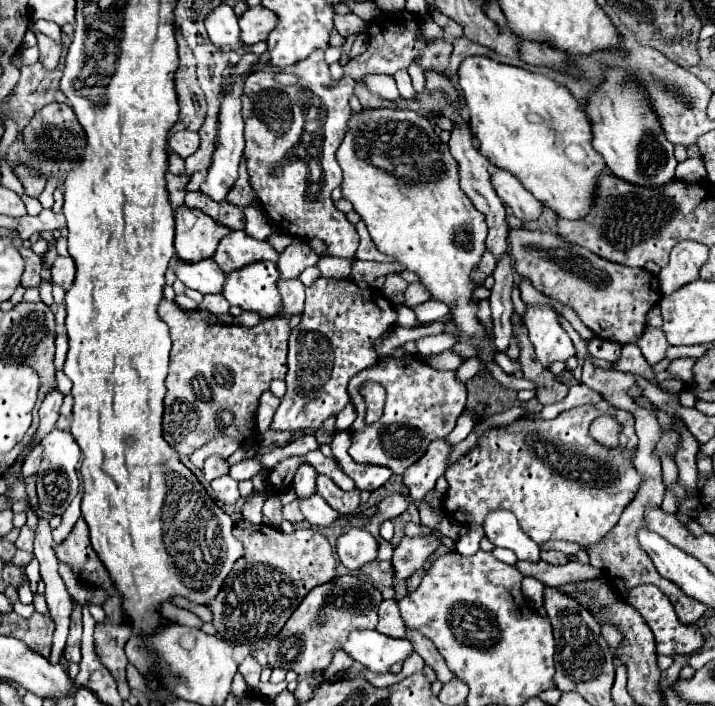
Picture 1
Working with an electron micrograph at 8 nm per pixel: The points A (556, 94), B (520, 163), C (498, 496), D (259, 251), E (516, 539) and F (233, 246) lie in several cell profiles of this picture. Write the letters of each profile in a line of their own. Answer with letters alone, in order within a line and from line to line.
A B
C
D F
E

